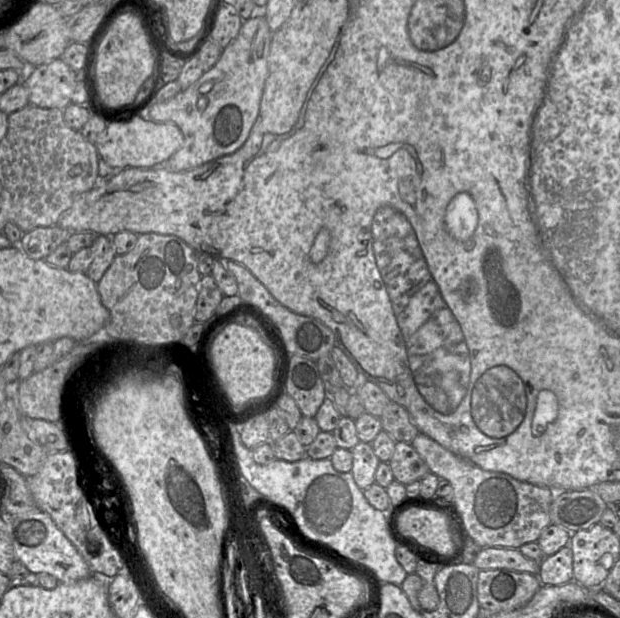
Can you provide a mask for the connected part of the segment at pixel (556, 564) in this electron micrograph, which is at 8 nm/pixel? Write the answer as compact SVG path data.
M569 540L566 546L562 547L555 554L547 556L540 563L539 579L541 581L541 585L562 585L570 582L573 576L573 552L570 547Z

